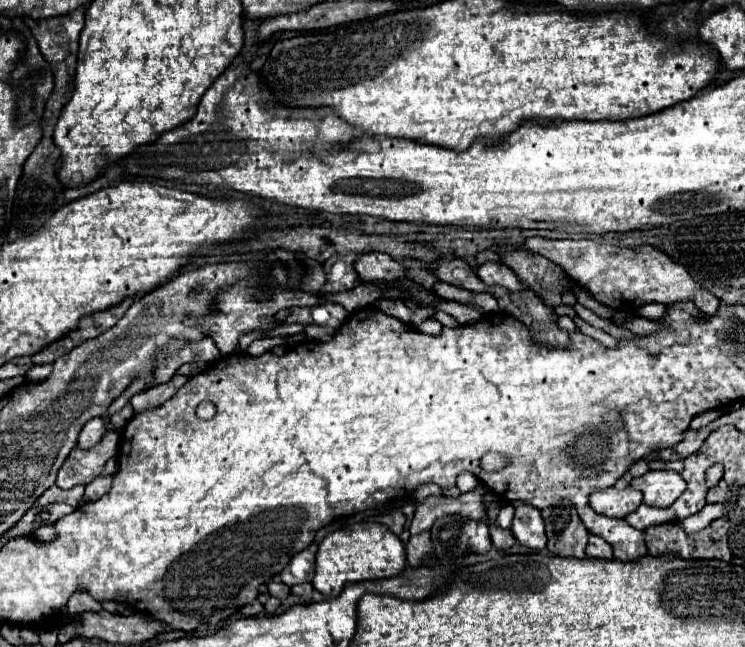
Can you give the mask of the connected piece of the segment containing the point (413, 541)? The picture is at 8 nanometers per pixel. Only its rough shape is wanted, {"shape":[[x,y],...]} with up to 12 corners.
{"shape":[[428,530],[410,536],[406,544],[410,566],[422,564],[432,552]]}

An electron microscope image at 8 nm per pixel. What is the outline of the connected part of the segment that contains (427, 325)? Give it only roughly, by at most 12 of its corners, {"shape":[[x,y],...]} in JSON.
{"shape":[[428,318],[418,326],[424,334],[438,336],[442,324]]}

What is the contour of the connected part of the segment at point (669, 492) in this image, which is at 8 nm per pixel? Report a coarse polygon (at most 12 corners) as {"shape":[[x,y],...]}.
{"shape":[[648,470],[630,482],[654,508],[672,506],[686,482],[672,470]]}

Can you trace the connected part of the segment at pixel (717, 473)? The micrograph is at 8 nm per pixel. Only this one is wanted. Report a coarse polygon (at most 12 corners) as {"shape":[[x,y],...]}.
{"shape":[[714,464],[706,470],[706,485],[717,485],[724,474],[723,466]]}

